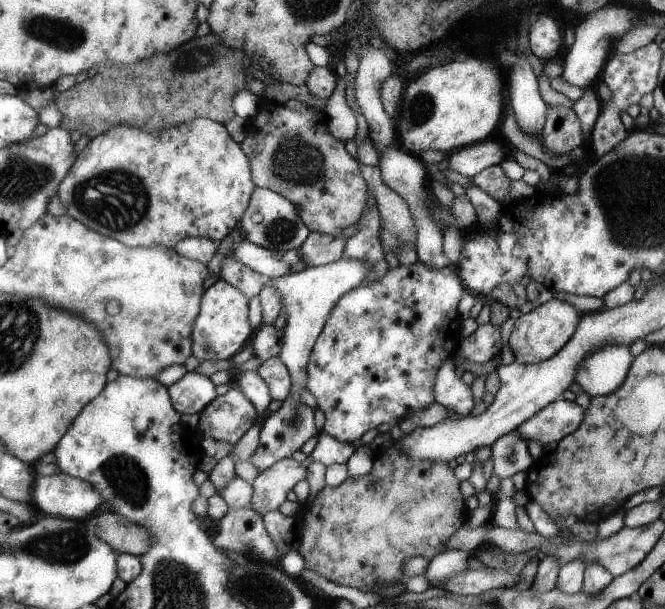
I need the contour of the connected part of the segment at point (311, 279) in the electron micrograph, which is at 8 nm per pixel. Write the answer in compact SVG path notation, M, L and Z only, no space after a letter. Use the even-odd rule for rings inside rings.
M342 257L327 265L306 267L299 273L268 278L268 283L274 285L280 293L282 310L287 314L286 325L282 329L283 343L279 357L291 374L291 391L288 397L300 400L300 392L307 389L307 364L310 362L316 339L327 323L327 316L344 293L362 284L370 270L371 265L367 261Z

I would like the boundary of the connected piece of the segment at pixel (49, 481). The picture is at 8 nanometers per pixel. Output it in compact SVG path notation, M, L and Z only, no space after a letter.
M66 473L49 476L36 475L33 483L31 504L46 515L85 522L100 512L99 508L104 501L103 493L99 489L95 489L88 481Z

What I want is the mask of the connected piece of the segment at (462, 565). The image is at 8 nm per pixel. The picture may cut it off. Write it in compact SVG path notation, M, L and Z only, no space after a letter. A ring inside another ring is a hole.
M448 549L432 557L425 576L434 583L442 583L452 575L468 570L468 558L472 555L468 551Z

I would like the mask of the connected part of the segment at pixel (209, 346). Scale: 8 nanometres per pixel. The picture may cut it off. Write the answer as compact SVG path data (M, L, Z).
M222 278L212 284L203 296L203 307L195 318L195 357L198 361L231 359L242 350L244 342L252 336L252 326L248 322L248 300L235 285L229 285Z

